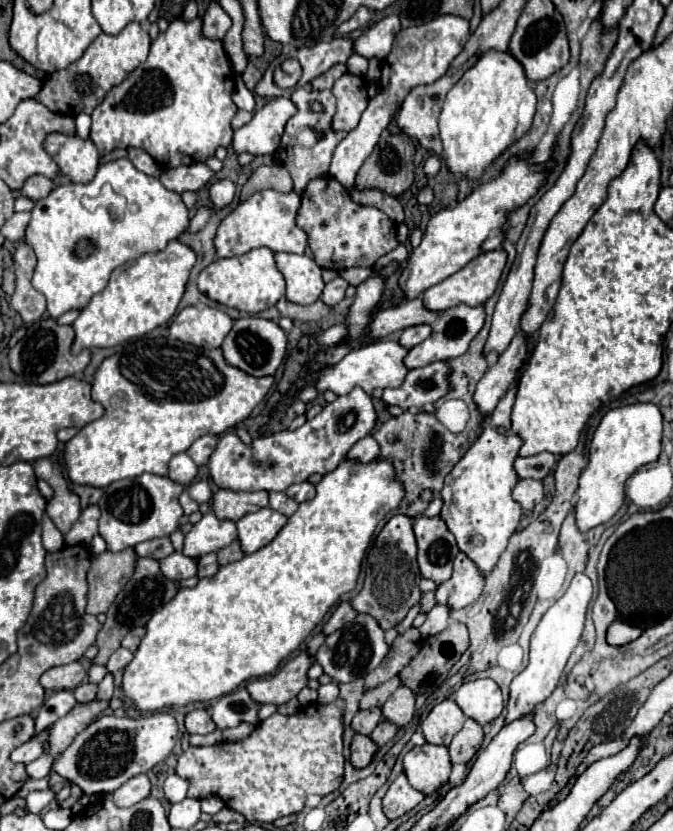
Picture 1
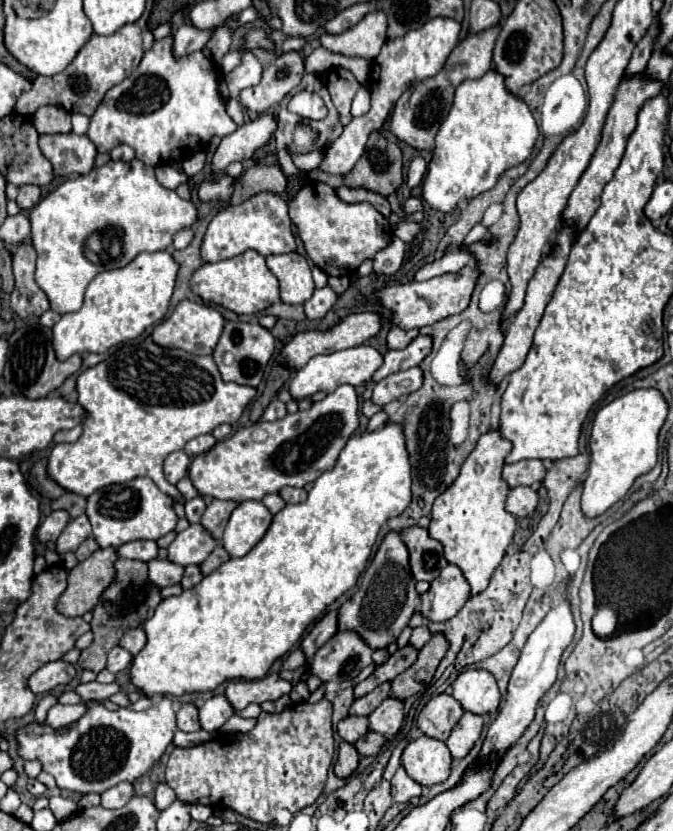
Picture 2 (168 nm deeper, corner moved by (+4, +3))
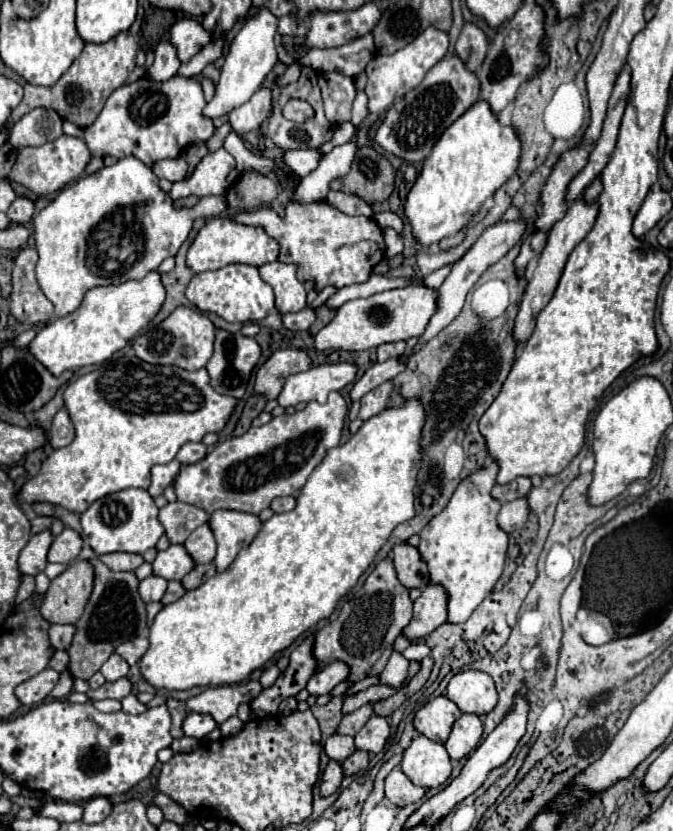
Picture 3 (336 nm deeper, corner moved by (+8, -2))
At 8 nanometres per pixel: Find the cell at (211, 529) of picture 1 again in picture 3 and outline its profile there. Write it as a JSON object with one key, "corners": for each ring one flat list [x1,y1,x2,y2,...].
{"corners":[[170,545,166,551,160,551,154,559,154,575,160,575,164,579,182,579,190,569,194,569,194,559,190,553,186,553,184,545]]}

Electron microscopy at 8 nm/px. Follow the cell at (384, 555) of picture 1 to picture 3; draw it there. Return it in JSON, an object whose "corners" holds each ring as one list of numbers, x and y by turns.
{"corners":[[386,557,366,577,360,593,354,599,342,603,338,617,316,633,314,655,318,659,318,669,330,661,342,659,352,667,348,677,350,681,360,681,366,675,380,675,394,649,396,637,404,631,410,619,412,599,408,589,398,581,394,561]]}

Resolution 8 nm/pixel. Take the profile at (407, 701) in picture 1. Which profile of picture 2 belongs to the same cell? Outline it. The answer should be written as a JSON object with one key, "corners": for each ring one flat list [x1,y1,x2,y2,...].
{"corners":[[386,698,370,716,368,716,368,730,378,732,382,736,394,736,404,720,404,706,400,700]]}

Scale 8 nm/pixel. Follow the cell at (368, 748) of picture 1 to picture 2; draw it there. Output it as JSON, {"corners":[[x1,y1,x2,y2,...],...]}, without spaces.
{"corners":[[340,742,338,760,334,764,334,774,338,778,350,778,352,772,358,768,358,760,360,760,360,756,358,756,358,752,354,752,354,746]]}

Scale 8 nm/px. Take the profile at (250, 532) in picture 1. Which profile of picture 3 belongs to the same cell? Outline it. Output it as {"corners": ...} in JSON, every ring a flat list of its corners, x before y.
{"corners":[[214,511,210,515,210,527,218,543,214,563,218,571,224,571,236,559,236,555,252,543,262,527,262,521,258,519,258,515,252,513]]}

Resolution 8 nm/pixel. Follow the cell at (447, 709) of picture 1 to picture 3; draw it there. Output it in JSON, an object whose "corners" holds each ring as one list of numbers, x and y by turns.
{"corners":[[440,695,440,697,432,699,430,703,426,703,414,715,414,727,424,737,428,737,428,739,432,739,436,743,444,743,448,739,448,735,450,735,450,729,452,729,454,721,460,715,462,713,456,707,456,703,452,703,448,697]]}

